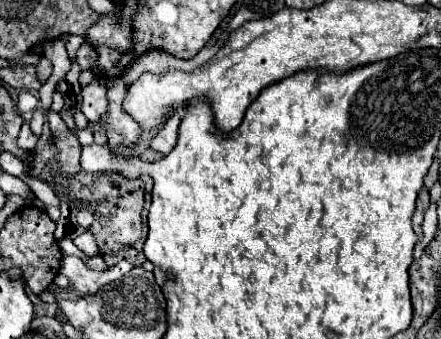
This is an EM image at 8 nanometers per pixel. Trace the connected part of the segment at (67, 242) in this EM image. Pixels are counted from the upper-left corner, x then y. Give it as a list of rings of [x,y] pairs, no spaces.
[[[65,237],[61,241],[58,241],[58,244],[63,256],[78,256],[83,262],[87,261],[85,254],[77,248],[77,246],[73,243],[73,240]]]

